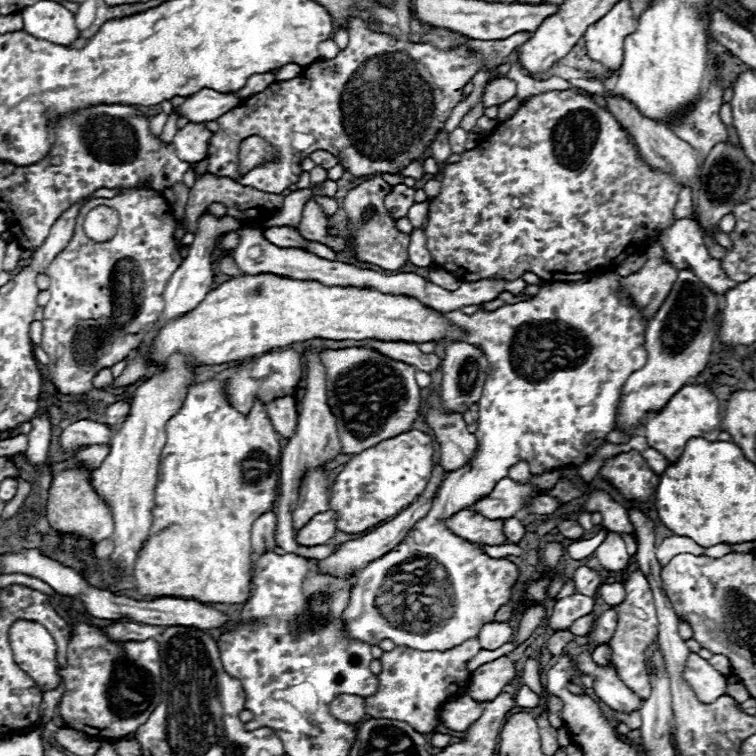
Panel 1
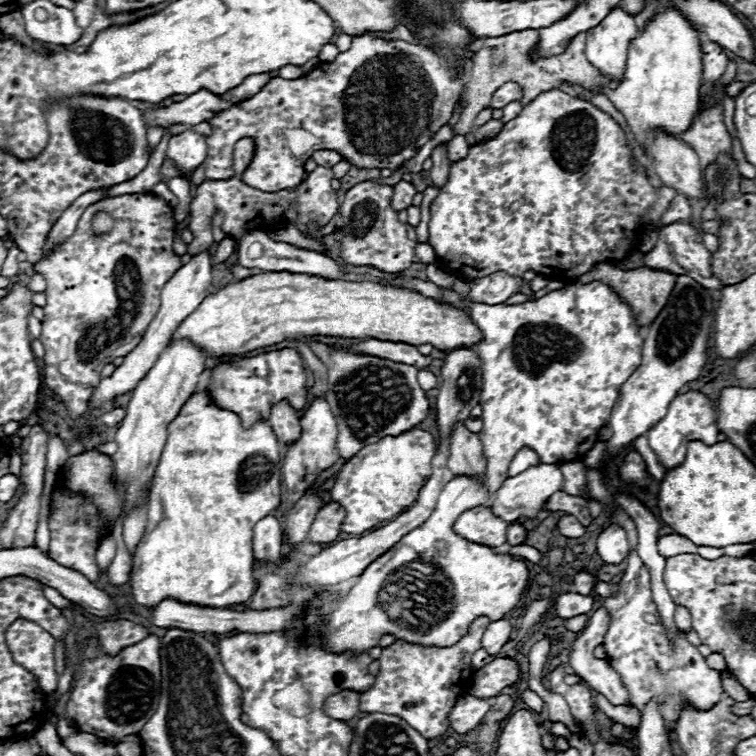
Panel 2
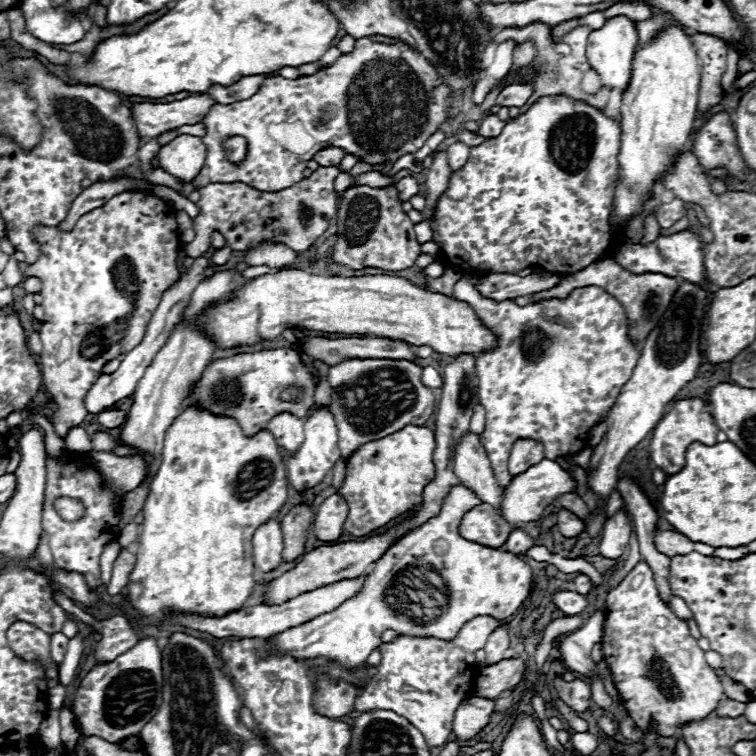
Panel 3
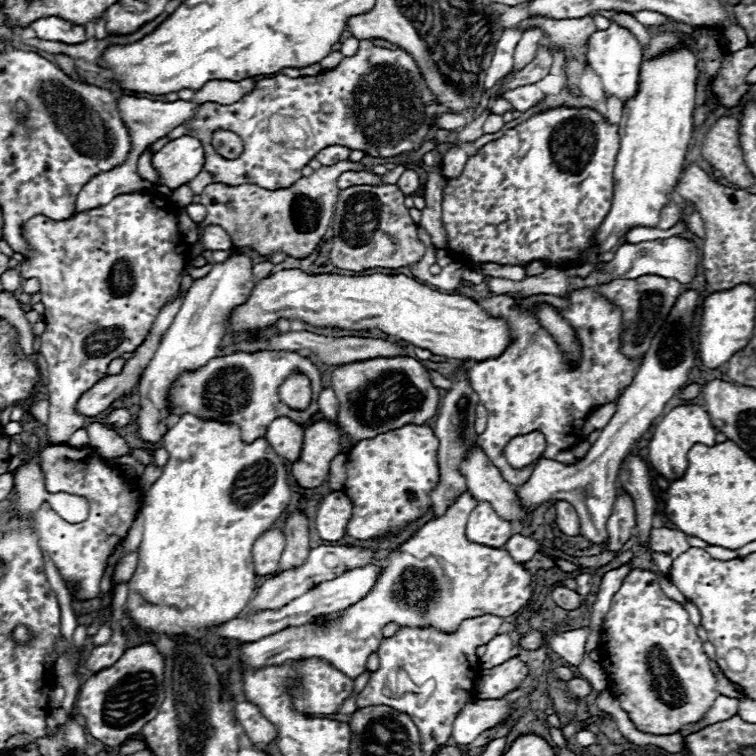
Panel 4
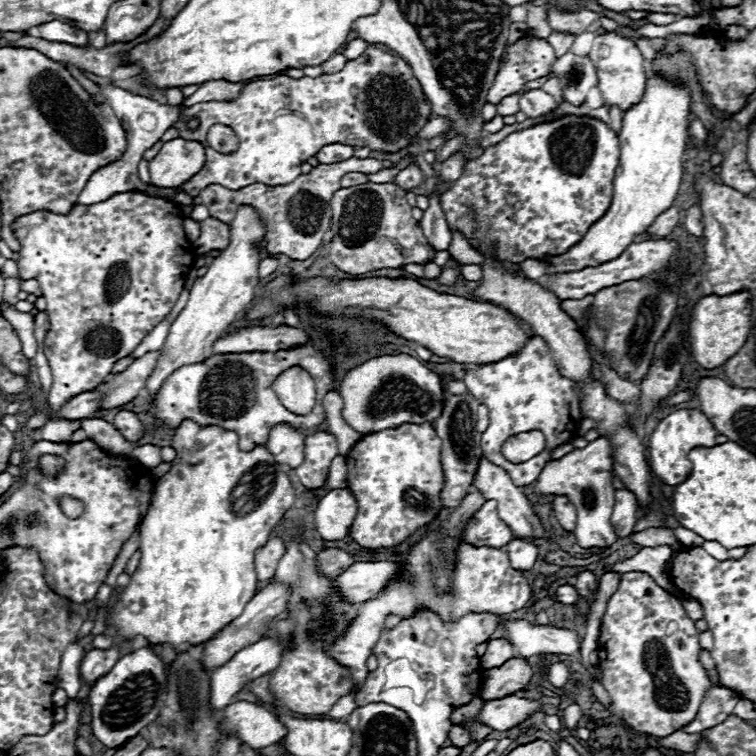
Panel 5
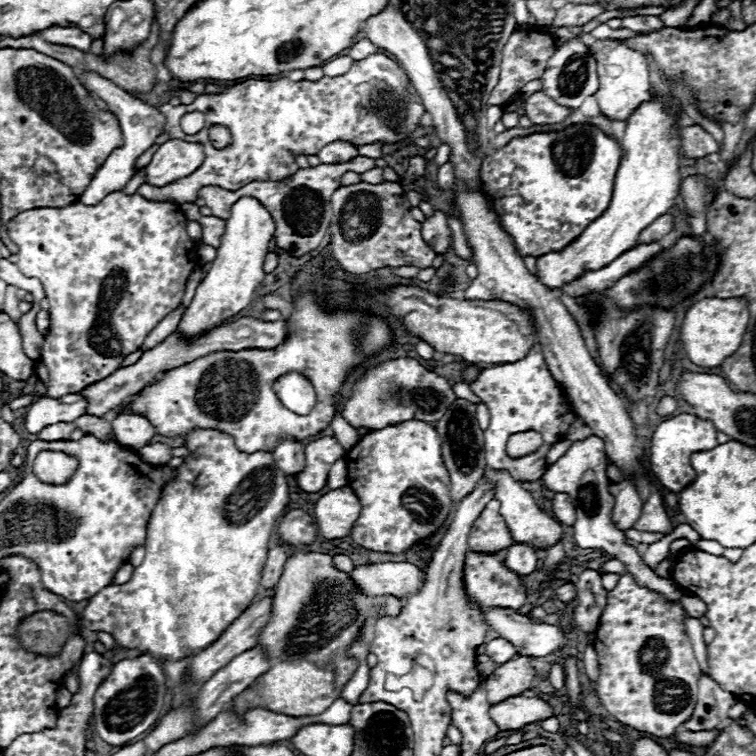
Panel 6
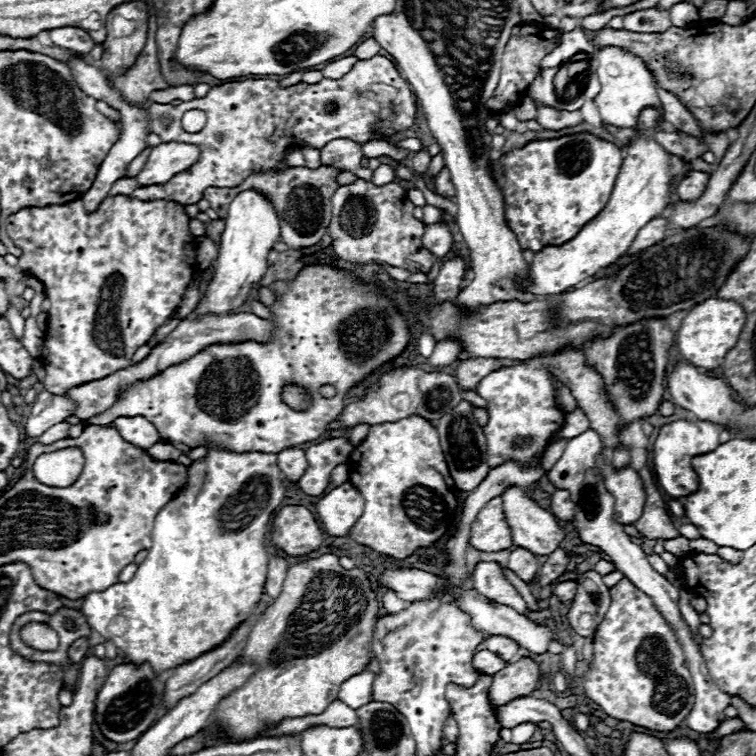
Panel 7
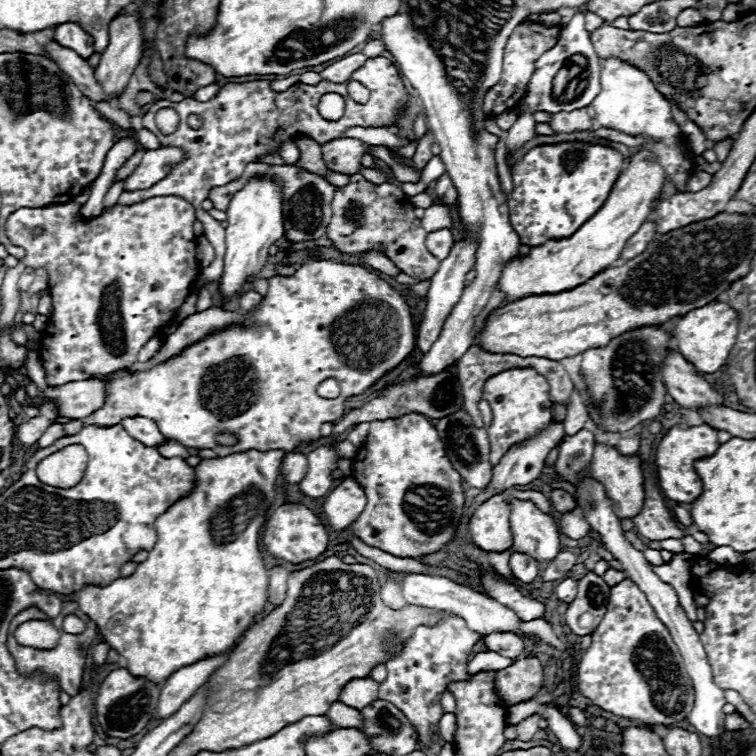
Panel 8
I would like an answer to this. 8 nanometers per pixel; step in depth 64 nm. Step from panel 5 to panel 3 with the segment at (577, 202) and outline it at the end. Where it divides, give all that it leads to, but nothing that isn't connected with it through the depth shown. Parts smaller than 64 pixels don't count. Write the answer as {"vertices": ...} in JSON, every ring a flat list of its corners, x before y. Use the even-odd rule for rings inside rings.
{"vertices":[[550,96,550,98,540,98,526,114,514,118,510,124,504,126,502,134,498,138,490,138,484,144,470,148,470,158,468,162,452,172,450,184,446,192,440,196,436,204,436,214,432,222,434,230,434,242,440,246,442,256,448,264,456,266,460,272,468,274,486,274,486,272,518,272,528,266,540,264,548,272,556,272,562,276,568,276,572,272,578,272,586,268,588,264,600,260,606,254,612,254,616,246,610,246,610,226,608,218,612,214,612,204,614,204,614,190,616,190,616,176,618,176,618,152,620,152,620,124,616,120,606,118,598,108,586,104,586,102,576,102,566,96]]}

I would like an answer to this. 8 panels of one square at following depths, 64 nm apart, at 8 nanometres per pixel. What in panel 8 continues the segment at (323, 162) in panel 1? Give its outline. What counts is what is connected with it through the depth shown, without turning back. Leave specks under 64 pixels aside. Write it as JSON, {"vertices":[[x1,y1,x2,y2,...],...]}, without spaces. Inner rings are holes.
{"vertices":[[336,138,322,146,324,164,342,174,356,174,360,168,360,156,364,154,364,144,356,138]]}

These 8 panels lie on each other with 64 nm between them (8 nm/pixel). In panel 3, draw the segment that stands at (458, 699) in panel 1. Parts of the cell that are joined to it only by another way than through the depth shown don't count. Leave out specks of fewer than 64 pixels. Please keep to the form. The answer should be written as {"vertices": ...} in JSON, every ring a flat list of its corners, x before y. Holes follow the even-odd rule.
{"vertices":[[466,698,460,708,454,714,452,720,452,732,458,740,470,740,474,738,482,728,490,724,490,718,494,716,496,702,488,698]]}

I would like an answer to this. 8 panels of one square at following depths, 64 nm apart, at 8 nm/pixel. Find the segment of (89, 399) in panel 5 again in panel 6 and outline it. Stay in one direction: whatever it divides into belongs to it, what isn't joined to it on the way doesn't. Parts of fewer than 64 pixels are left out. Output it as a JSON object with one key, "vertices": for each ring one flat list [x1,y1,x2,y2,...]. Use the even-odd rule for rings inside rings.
{"vertices":[[78,394,62,396,58,400,50,398,50,396,42,396,30,406,26,420,24,420,24,428,30,434,36,434,42,428,46,428,48,424,72,422,72,420,80,418,84,414,84,408,86,408,86,402]]}

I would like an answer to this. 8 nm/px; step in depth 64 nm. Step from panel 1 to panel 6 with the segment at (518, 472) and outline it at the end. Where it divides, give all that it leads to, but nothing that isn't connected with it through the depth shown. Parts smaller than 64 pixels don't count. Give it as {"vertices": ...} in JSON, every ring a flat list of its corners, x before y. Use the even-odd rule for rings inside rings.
{"vertices":[[520,432,520,434,510,436,506,452,510,456,518,458,518,456,526,456,526,454,534,452,540,444,542,444,542,436,538,432]]}

